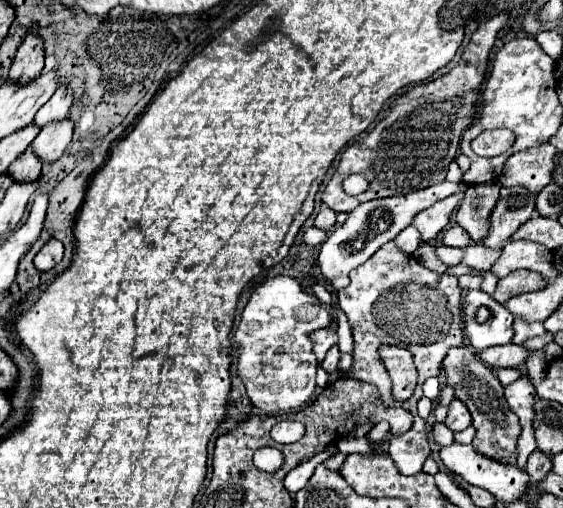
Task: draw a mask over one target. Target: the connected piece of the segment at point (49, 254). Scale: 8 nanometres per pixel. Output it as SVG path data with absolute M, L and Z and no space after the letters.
M50 238L42 246L42 250L34 256L34 266L36 266L36 270L50 270L50 268L54 268L62 260L62 256L64 256L62 242Z

